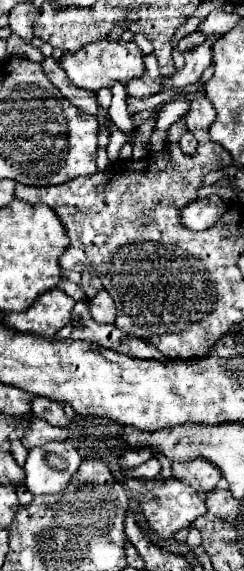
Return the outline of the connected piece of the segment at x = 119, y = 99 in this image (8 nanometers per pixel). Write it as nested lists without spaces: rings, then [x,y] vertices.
[[[116,84],[116,88],[110,88],[112,92],[112,104],[110,104],[110,120],[124,132],[128,132],[130,142],[132,142],[132,116],[126,110],[126,88],[120,88],[120,84]]]

